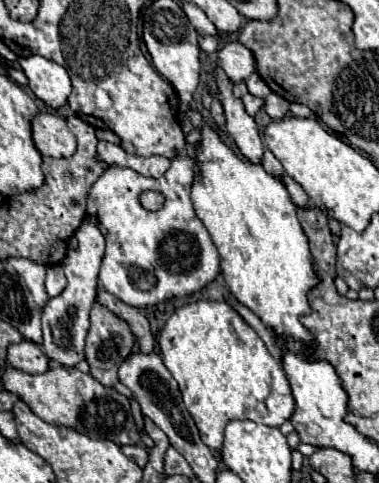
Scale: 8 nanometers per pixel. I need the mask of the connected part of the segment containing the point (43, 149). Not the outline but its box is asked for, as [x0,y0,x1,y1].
[32,113,76,157]

